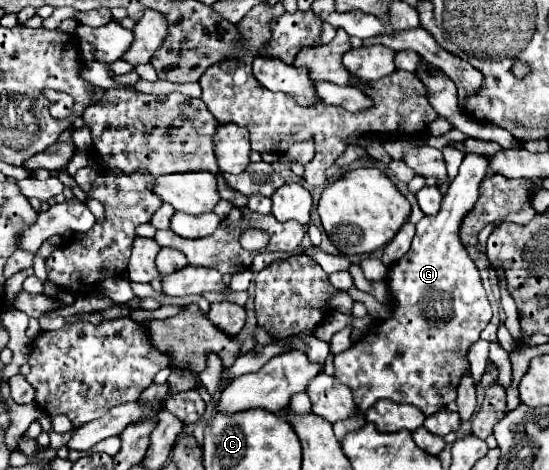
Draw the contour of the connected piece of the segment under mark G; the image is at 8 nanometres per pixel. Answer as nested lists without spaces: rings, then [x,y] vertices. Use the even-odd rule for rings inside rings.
[[[467,153],[461,167],[459,167],[459,173],[457,177],[451,181],[449,185],[449,191],[447,195],[443,197],[443,203],[441,203],[441,211],[435,215],[435,217],[423,217],[415,227],[415,237],[413,237],[413,243],[411,243],[411,249],[397,261],[393,263],[393,267],[389,269],[389,275],[387,275],[387,281],[389,281],[389,287],[391,287],[391,303],[395,307],[393,309],[393,315],[389,319],[385,319],[383,323],[377,323],[373,329],[371,329],[371,335],[375,339],[363,339],[363,345],[365,347],[349,347],[347,351],[335,355],[335,377],[353,389],[353,395],[355,395],[355,403],[361,411],[367,411],[369,407],[373,407],[373,403],[381,401],[381,399],[389,399],[389,401],[395,401],[395,403],[407,403],[407,405],[415,405],[419,407],[425,415],[431,415],[431,413],[437,413],[441,411],[449,401],[455,401],[455,389],[459,385],[459,379],[461,375],[469,369],[469,361],[467,361],[467,349],[471,343],[475,343],[479,339],[479,333],[485,329],[485,325],[491,321],[491,305],[487,301],[487,295],[485,295],[485,289],[481,285],[481,277],[479,277],[479,269],[475,267],[475,263],[469,259],[467,255],[467,249],[463,247],[463,243],[459,241],[459,225],[463,221],[463,217],[473,209],[475,201],[477,201],[477,189],[479,189],[479,183],[481,179],[487,175],[487,169],[489,169],[489,163],[485,163],[485,155],[479,155],[479,153]]]

